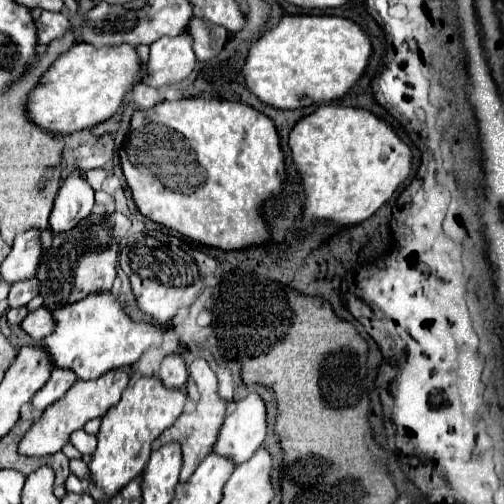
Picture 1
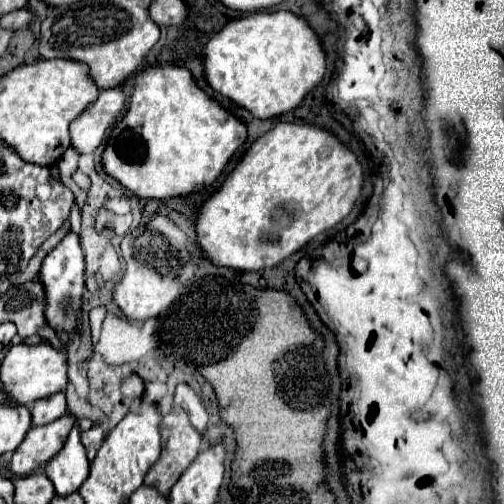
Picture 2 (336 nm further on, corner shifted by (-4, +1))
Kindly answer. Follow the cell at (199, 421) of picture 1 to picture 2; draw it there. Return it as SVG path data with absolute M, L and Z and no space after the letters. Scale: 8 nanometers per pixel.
M173 407L167 415L163 415L161 425L161 439L163 439L163 449L161 449L161 457L159 461L149 469L147 477L145 477L145 485L155 487L163 497L167 497L169 487L173 487L173 483L181 477L181 473L185 471L185 467L189 467L189 463L195 461L195 457L199 455L205 439L203 435L189 423L189 417L185 415L185 411L181 407Z

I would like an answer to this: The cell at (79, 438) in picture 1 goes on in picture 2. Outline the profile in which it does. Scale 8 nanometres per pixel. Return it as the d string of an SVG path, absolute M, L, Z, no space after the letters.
M93 425L89 431L81 431L81 441L85 447L99 447L103 441L103 429L99 425Z

